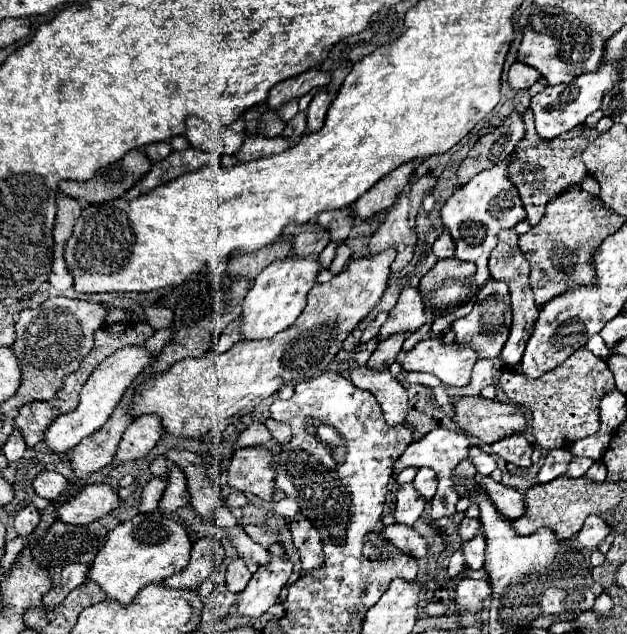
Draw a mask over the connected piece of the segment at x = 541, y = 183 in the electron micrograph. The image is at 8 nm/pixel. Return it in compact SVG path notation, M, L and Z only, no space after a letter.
M530 108L524 110L522 120L526 122L526 132L512 152L508 174L510 174L512 184L516 184L516 188L518 188L528 222L534 226L534 224L538 224L536 220L540 220L544 216L544 206L548 200L552 200L554 196L564 192L568 186L580 184L584 180L586 166L582 162L582 150L592 140L596 140L598 130L588 128L586 124L580 124L574 130L568 130L568 132L556 136L556 140L540 140L540 136L532 128L532 110Z

